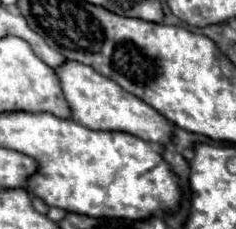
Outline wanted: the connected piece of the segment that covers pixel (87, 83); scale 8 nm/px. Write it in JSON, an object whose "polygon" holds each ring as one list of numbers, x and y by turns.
{"polygon":[[68,59,56,69,56,75,60,79,60,87,64,91,64,97,72,111,72,119,76,123,88,129,124,131,152,143,168,143,172,139,170,123,156,109,152,109,148,103,144,103,136,95,124,91,116,81,96,73,92,67]]}

